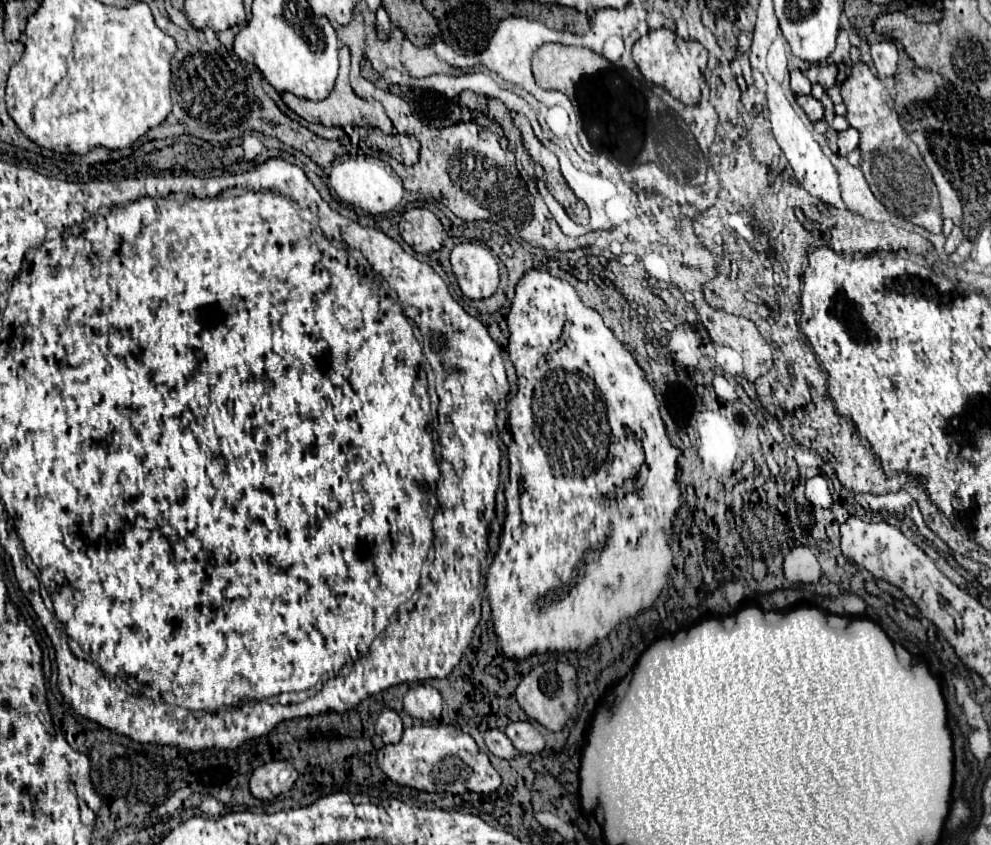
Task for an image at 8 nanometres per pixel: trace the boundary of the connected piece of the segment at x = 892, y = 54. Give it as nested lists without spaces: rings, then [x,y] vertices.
[[[881,40],[871,44],[871,56],[881,76],[893,76],[897,70],[897,48],[893,40]]]

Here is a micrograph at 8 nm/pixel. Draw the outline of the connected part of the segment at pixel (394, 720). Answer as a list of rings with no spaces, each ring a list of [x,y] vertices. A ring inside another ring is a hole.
[[[383,710],[375,722],[375,732],[381,736],[385,744],[397,744],[403,734],[401,718],[395,710]]]

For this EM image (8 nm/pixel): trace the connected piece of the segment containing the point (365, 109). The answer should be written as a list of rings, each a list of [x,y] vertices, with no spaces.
[[[341,48],[339,50],[339,62],[341,62],[341,68],[339,68],[339,76],[337,76],[337,82],[331,91],[331,94],[321,100],[321,102],[313,102],[313,100],[305,100],[305,98],[297,98],[289,92],[283,92],[281,98],[283,102],[297,114],[301,116],[303,120],[307,122],[313,122],[313,124],[323,124],[323,126],[347,126],[347,124],[353,124],[353,126],[377,126],[381,128],[385,134],[393,134],[393,124],[389,120],[389,116],[385,114],[385,110],[381,108],[379,102],[367,102],[359,96],[355,96],[355,92],[351,90],[349,86],[349,50],[347,48]]]

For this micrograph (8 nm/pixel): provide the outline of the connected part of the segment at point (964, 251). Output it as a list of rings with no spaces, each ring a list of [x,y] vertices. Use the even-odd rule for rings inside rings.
[[[963,240],[961,246],[959,246],[951,256],[949,256],[949,260],[951,260],[953,264],[961,264],[961,262],[969,260],[969,252],[971,252],[971,244],[969,244],[967,240]]]

